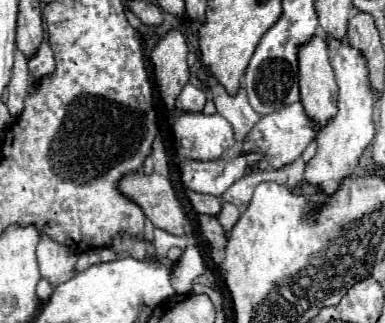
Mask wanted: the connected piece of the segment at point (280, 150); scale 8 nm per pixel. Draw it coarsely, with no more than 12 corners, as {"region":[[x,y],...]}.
{"region":[[302,103],[264,115],[244,147],[264,147],[268,167],[300,157],[316,139]]}

